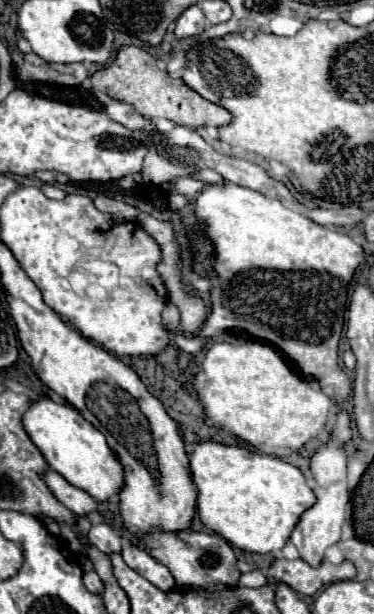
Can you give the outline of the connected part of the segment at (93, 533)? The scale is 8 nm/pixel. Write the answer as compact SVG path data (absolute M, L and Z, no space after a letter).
M105 522L93 524L93 528L89 530L87 538L89 538L91 544L95 544L107 556L111 556L113 552L121 552L121 534L117 530L113 530Z

